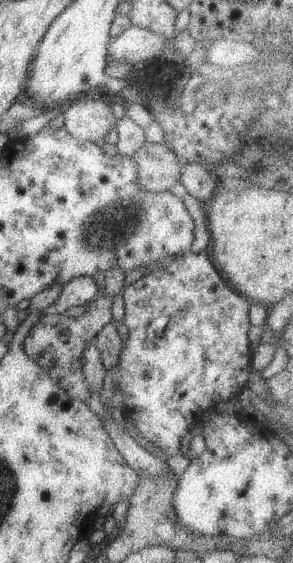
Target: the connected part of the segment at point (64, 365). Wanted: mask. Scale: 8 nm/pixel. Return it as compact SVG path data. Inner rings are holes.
M104 293L90 305L88 311L81 317L74 318L68 314L40 315L24 342L25 352L30 359L47 371L60 389L70 397L86 403L90 399L91 391L83 374L83 355L86 348L90 344L94 344L94 339L102 328L114 321L111 312L112 302L112 299Z

